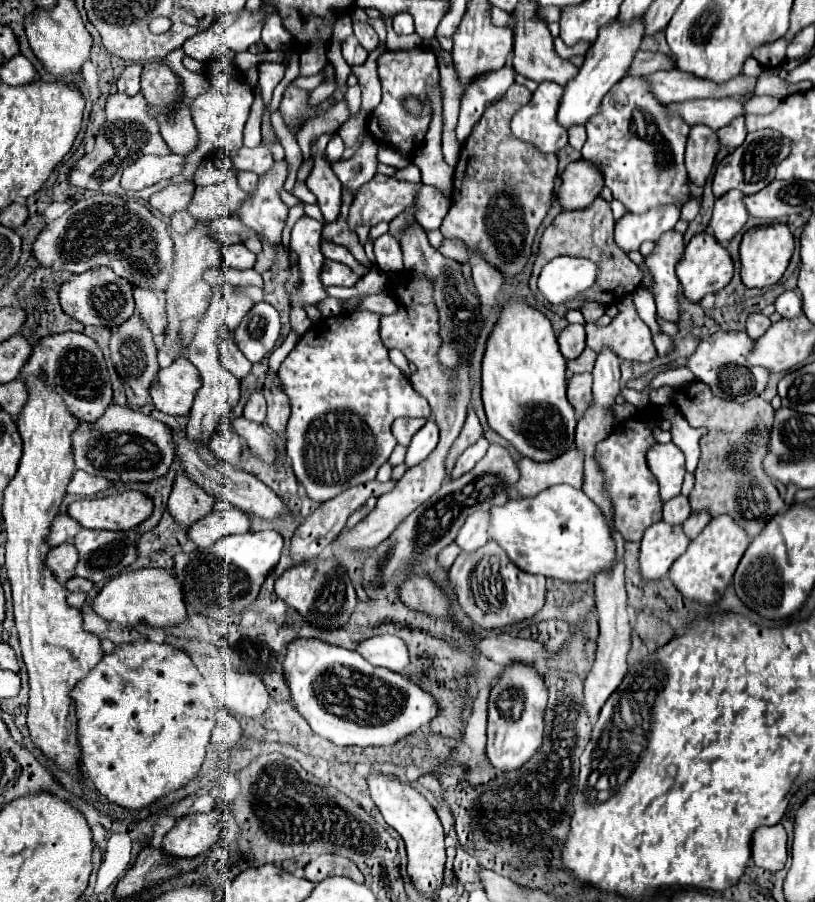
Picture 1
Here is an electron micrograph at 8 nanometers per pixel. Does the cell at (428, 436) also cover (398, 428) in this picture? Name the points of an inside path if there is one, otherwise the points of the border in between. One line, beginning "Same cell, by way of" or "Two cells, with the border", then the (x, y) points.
Two cells, with the border (407, 447), (410, 445), (414, 434), (424, 427), (427, 419)

